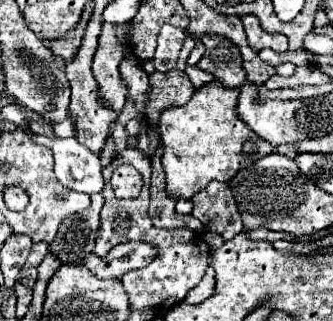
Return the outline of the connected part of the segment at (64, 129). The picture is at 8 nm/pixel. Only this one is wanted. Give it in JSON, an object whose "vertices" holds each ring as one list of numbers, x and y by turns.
{"vertices":[[68,117,66,121,54,124,53,130,56,137,59,138,74,137,74,117]]}

